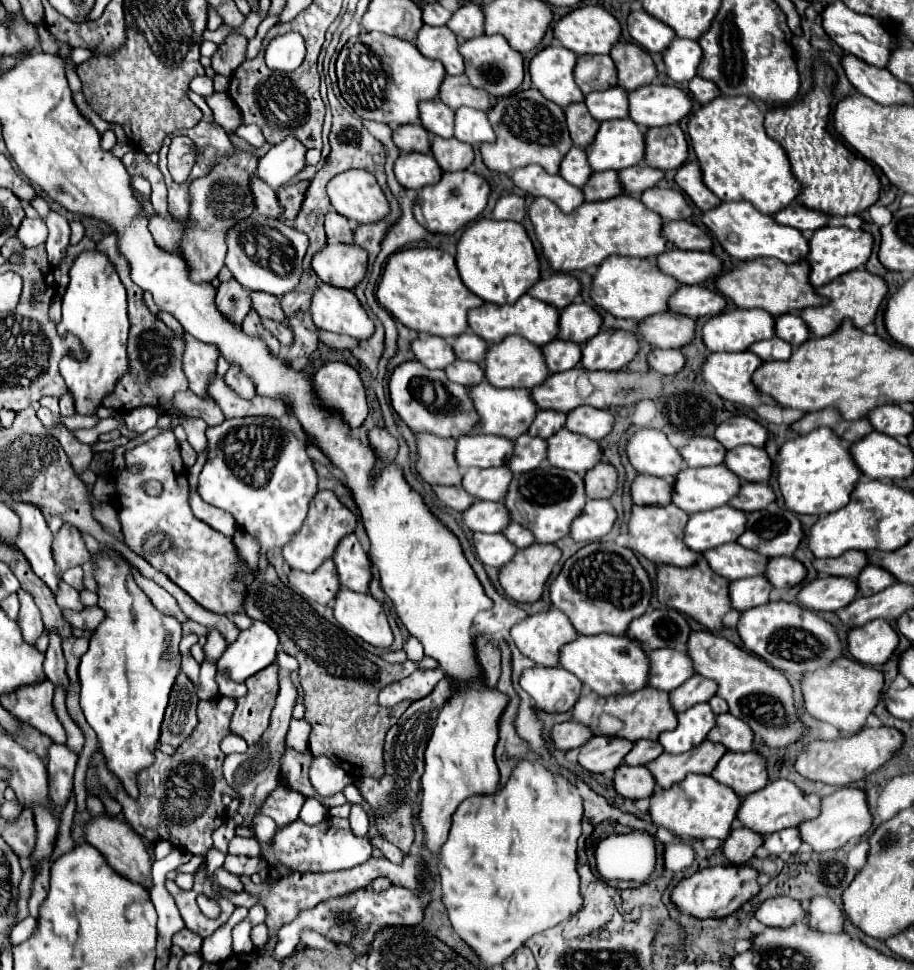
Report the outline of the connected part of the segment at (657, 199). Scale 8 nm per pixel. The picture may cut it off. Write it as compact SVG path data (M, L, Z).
M649 188L643 192L641 202L651 208L653 212L661 214L661 218L665 222L671 220L691 220L693 216L693 208L689 206L687 198L683 196L683 192L675 190L675 188Z

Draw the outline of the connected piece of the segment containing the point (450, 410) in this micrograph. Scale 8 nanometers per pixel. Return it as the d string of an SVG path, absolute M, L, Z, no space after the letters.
M419 360L403 362L395 368L389 378L389 392L395 412L415 434L429 432L439 438L459 438L479 424L479 414L469 398L469 390L451 382L443 370L429 370L419 364Z

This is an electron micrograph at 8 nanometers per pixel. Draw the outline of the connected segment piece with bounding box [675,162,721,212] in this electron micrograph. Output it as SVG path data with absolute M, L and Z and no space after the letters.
M687 162L679 168L675 182L687 192L687 196L703 210L713 210L721 204L721 200L705 186L703 178L701 178L701 168L697 162Z

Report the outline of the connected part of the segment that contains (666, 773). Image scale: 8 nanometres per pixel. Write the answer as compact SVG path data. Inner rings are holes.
M705 742L701 746L695 746L695 750L683 754L665 752L659 758L655 758L655 762L649 762L647 768L653 772L659 788L671 788L691 772L711 774L725 752L727 752L725 746L715 742Z

